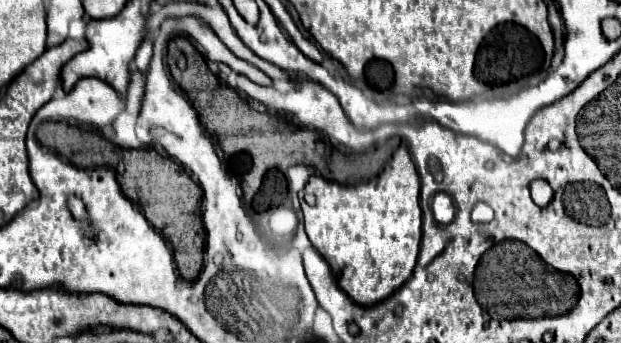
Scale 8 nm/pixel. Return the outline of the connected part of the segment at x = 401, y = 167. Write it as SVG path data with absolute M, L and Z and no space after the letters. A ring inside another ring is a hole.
M402 144L386 164L380 178L358 186L342 186L312 176L300 192L306 234L336 274L338 286L360 304L388 298L410 276L416 264L422 228L420 176L410 150Z

